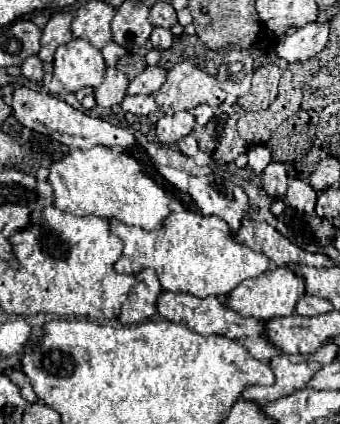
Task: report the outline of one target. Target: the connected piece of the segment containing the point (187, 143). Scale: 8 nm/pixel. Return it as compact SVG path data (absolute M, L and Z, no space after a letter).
M189 134L189 136L185 136L183 140L179 140L177 142L177 146L179 146L179 150L183 152L183 154L187 154L187 156L191 156L191 158L195 158L197 156L197 152L199 152L199 146L197 146L197 140Z

